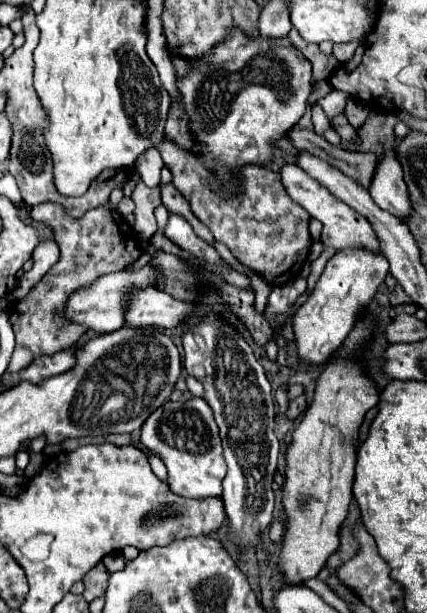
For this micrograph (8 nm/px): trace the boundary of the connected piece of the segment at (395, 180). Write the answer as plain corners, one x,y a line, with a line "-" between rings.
385,154
381,158
369,192
373,202
377,202
381,210
387,210
401,222
407,222
407,218
411,216
411,202
407,186
403,182
403,170
395,156

